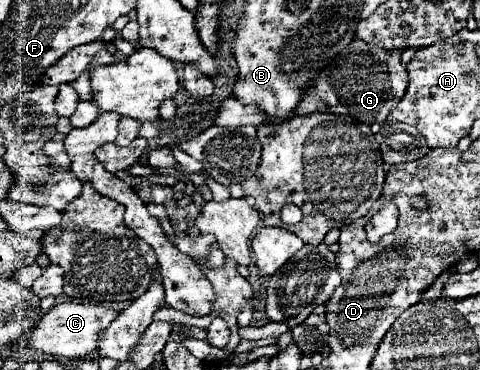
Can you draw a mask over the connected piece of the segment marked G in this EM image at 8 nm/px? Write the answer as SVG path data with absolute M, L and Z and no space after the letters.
M354 39L340 57L348 57L348 63L338 63L326 69L316 77L314 89L310 95L296 107L296 115L308 115L314 111L328 111L340 115L352 115L360 123L384 123L388 113L394 109L398 99L404 95L408 85L406 67L400 63L400 51L386 51L380 47L366 45L360 39Z

